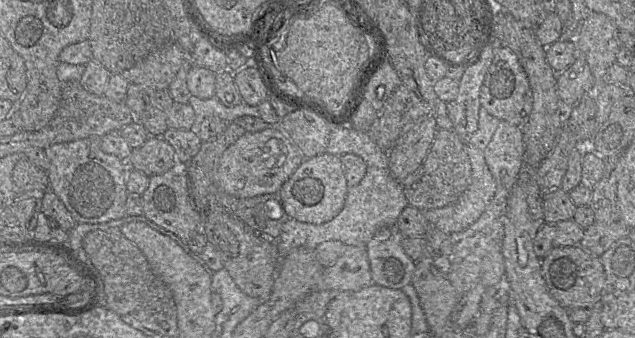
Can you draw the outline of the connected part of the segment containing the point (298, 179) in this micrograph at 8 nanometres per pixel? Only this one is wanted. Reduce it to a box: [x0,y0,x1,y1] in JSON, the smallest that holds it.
[279,152,348,224]

